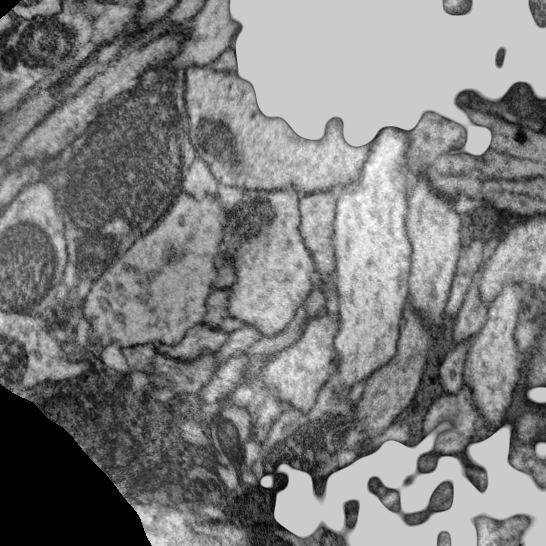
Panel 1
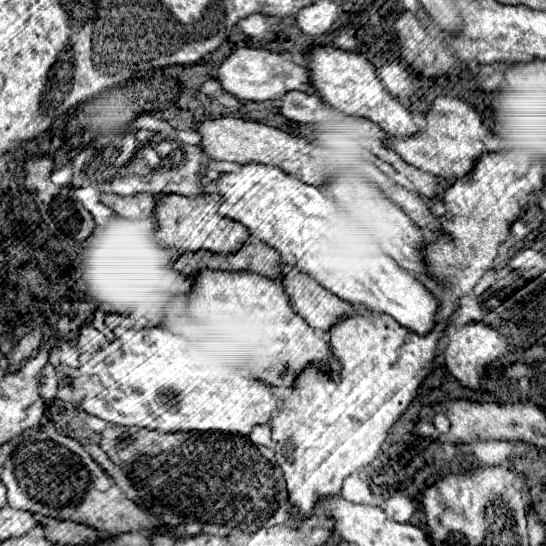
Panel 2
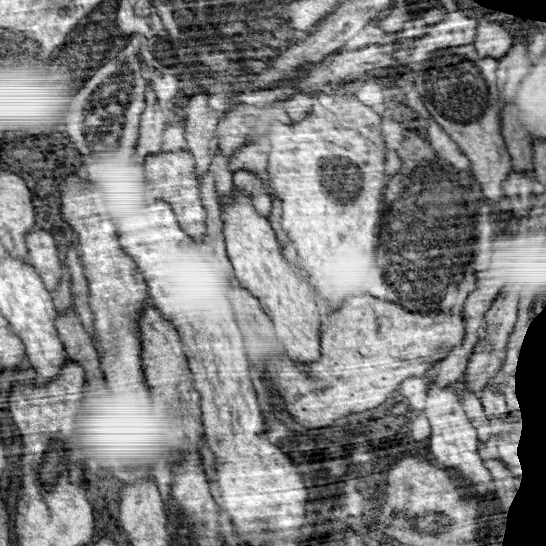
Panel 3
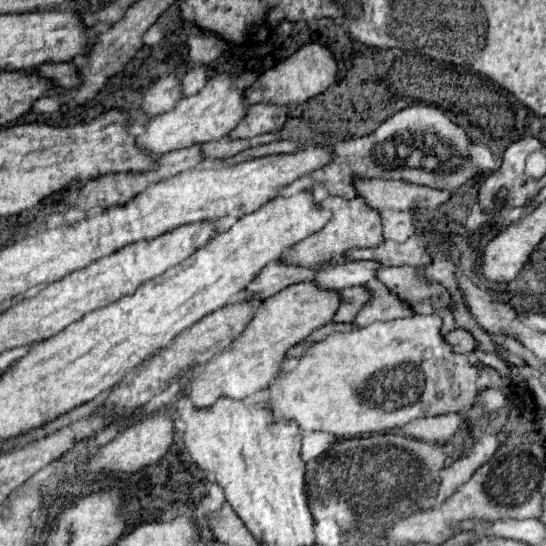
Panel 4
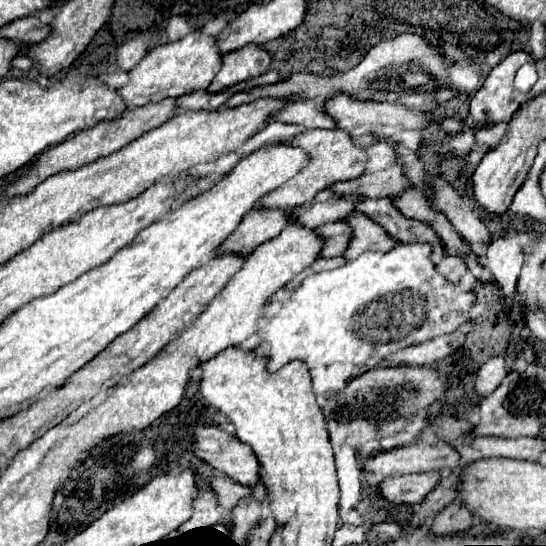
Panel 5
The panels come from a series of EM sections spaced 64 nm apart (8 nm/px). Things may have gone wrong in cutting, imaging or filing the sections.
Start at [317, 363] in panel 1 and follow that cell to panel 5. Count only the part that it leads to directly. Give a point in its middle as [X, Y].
[333, 158]

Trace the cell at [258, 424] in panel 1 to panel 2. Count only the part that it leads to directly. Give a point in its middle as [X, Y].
[144, 205]

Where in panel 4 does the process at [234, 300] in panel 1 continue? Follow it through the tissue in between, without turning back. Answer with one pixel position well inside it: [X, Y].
[247, 367]

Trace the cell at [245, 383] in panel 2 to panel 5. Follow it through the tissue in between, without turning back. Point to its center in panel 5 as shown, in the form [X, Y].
[381, 302]

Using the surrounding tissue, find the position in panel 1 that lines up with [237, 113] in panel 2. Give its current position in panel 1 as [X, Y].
[414, 403]

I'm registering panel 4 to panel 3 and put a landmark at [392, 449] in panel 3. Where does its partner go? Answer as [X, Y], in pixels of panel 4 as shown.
[145, 478]

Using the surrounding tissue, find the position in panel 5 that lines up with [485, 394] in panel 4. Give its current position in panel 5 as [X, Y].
[491, 314]

